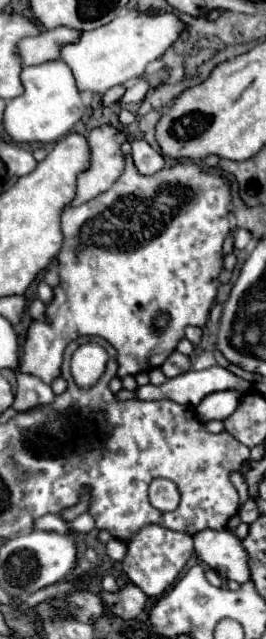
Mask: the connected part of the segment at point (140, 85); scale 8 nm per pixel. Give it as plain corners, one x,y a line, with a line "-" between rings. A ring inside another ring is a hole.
141,78
129,80
129,82
127,82
127,92
125,92
125,96
121,98
121,102
123,102
123,104
141,102
141,100
143,100
141,96
145,96
147,90
149,90
149,84
147,84
145,80
141,80

